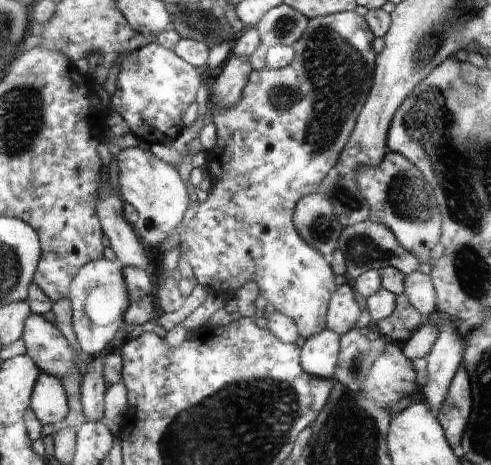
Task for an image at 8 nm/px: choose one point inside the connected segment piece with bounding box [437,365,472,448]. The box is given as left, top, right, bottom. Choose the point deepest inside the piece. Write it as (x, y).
(454, 414)

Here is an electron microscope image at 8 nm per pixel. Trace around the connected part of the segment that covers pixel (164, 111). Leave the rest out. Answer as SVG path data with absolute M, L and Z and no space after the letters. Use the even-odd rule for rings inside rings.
M160 42L150 43L131 52L122 65L111 107L130 123L133 134L143 142L170 145L184 132L184 114L198 100L206 78L205 70L184 60L175 50Z

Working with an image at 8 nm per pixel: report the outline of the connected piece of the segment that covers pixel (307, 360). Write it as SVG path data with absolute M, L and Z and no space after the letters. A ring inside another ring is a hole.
M328 328L306 339L300 347L300 364L308 374L332 378L340 354L340 337Z

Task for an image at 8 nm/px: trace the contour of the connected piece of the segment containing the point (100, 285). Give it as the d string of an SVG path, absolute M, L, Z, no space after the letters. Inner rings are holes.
M101 258L84 266L72 284L71 300L75 312L75 329L82 350L96 358L112 349L112 342L116 340L127 321L131 294L124 274L125 267L118 266L118 262L112 262L108 258Z

